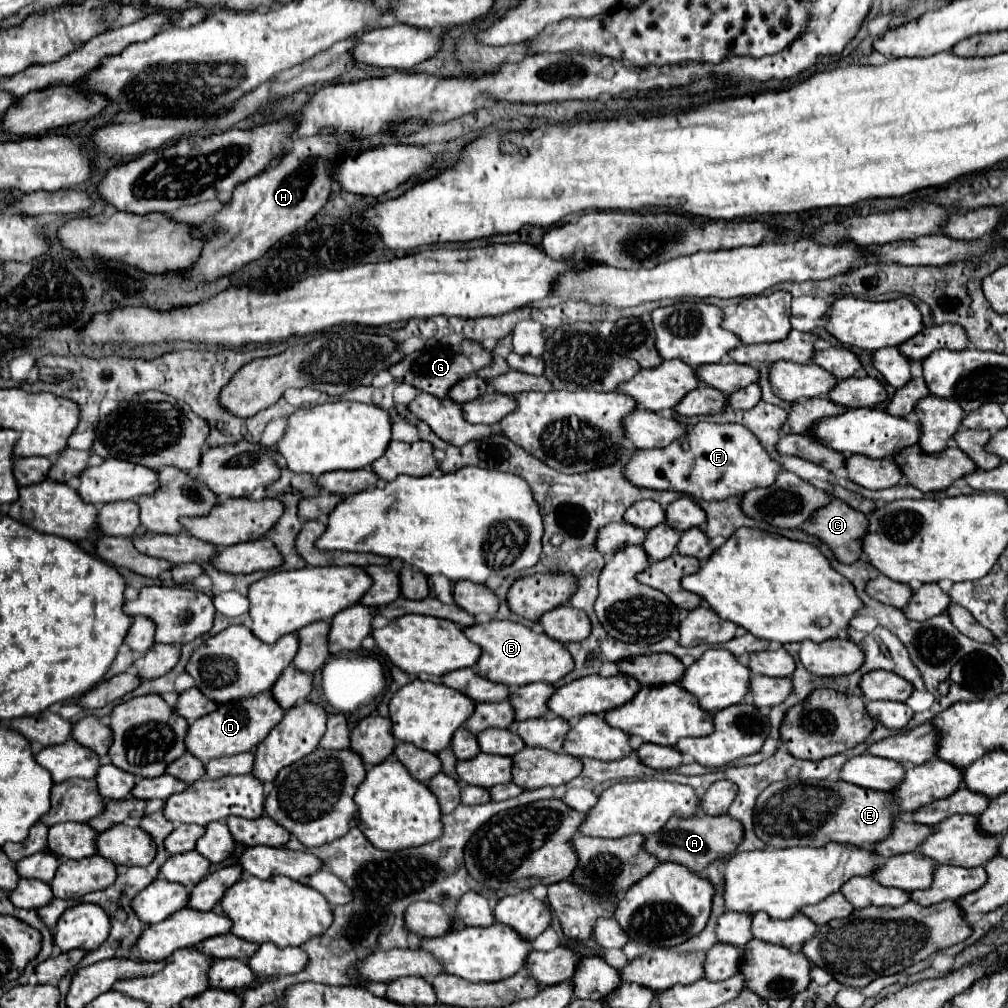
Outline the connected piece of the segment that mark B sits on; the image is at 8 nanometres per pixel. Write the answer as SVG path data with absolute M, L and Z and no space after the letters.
M490 620L486 624L462 628L462 632L468 636L468 640L476 642L482 648L482 654L474 666L476 674L480 674L486 680L506 684L510 688L532 682L556 684L574 668L574 660L570 658L564 644L548 638L546 634L536 634L518 622Z

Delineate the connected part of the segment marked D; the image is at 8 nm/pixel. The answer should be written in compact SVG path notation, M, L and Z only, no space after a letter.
M270 692L258 694L254 698L242 698L242 700L218 704L218 708L212 714L206 714L190 724L184 744L186 744L186 750L198 760L202 760L204 764L212 758L252 752L254 746L262 742L266 734L270 734L270 730L282 720L282 716L284 716L284 710L276 704Z

